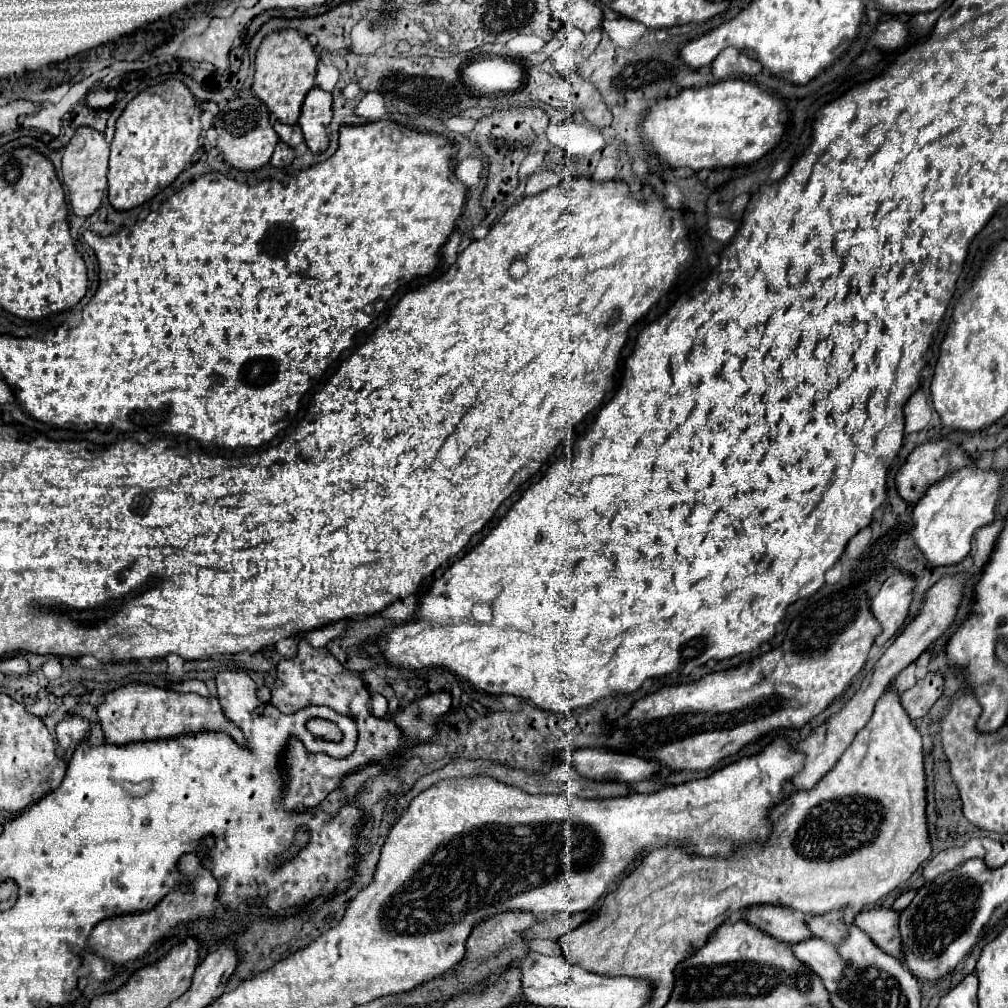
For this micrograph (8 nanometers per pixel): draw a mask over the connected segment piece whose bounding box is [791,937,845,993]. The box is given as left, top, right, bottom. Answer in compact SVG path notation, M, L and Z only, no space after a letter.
M807 939L805 943L791 945L793 953L805 961L817 975L823 977L823 983L829 993L839 991L841 971L845 971L845 961L837 955L837 947L833 943L825 943L823 939Z

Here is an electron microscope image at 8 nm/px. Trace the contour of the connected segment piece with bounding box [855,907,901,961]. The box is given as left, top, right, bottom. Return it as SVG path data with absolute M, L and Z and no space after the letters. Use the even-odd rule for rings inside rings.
M887 907L861 911L855 919L857 927L863 929L885 953L901 961L901 935L897 935L899 913Z

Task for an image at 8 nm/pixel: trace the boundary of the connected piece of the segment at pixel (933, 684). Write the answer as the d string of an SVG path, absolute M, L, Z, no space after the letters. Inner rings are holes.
M927 673L925 679L917 681L911 689L899 695L899 701L911 719L921 719L929 713L933 703L939 699L943 691L943 675Z

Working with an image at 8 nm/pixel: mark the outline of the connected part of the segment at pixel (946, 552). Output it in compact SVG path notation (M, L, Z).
M977 465L947 475L929 487L925 497L913 509L913 539L931 565L953 565L969 555L973 533L995 517L993 509L999 499L999 485L999 473L991 469L983 471Z

